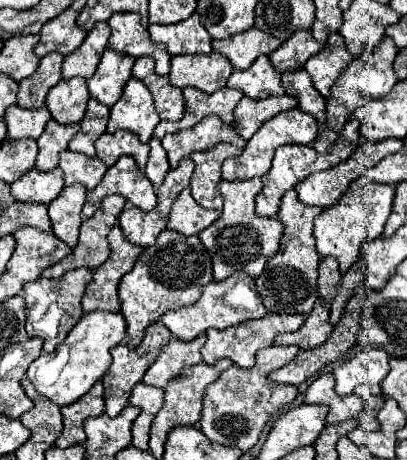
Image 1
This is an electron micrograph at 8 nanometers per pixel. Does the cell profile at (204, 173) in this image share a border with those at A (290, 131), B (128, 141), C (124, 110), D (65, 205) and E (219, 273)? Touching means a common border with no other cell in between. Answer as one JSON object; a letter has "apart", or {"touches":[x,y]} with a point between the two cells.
{"A":{"touches":[225,161]},"B":"apart","C":"apart","D":"apart","E":{"touches":[220,193]}}

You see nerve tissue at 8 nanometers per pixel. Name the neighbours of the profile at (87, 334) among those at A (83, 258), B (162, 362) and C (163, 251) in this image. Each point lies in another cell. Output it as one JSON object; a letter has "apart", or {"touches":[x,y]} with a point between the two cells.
{"A":"apart","B":"apart","C":{"touches":[125,325]}}

